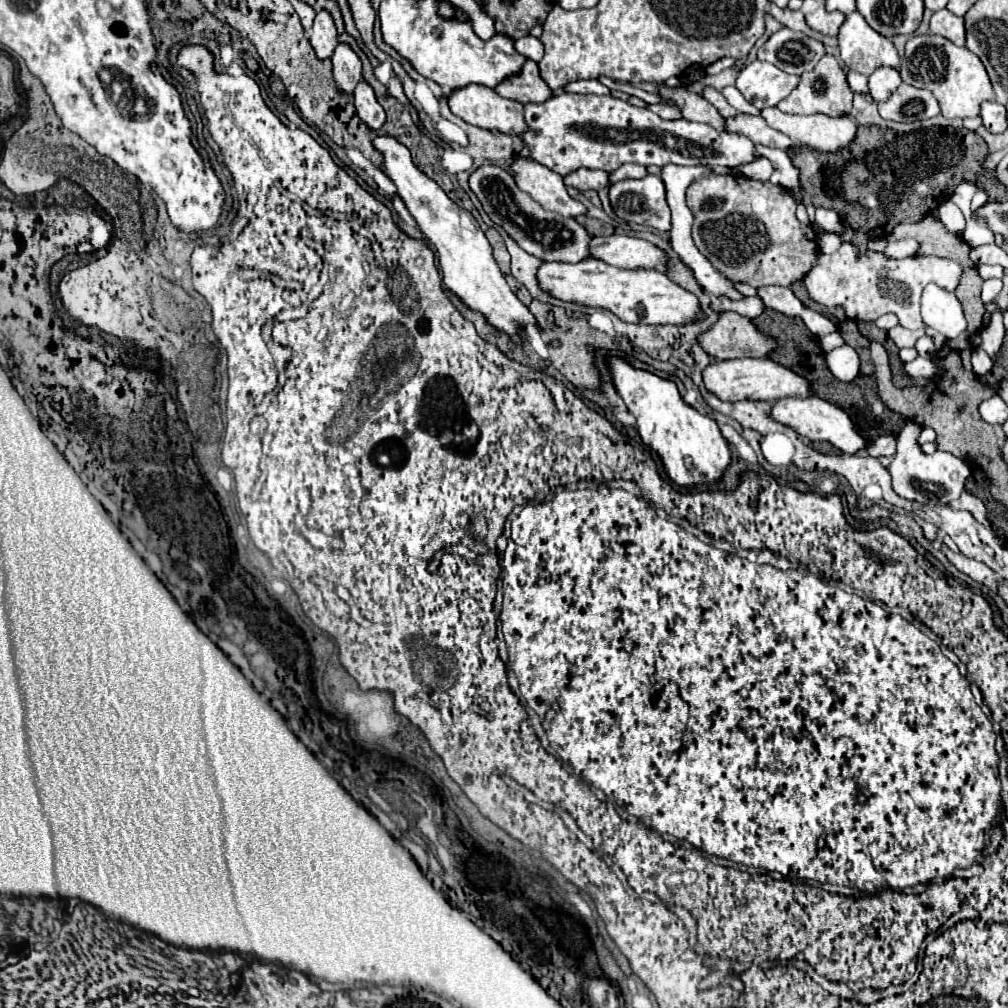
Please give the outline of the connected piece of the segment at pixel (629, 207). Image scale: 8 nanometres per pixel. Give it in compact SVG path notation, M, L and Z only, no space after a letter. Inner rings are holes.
M660 177L624 179L610 185L610 205L616 217L628 223L640 223L658 231L670 229L670 209L664 197Z

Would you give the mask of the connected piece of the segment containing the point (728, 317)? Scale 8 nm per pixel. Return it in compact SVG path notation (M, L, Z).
M720 313L720 319L708 331L698 335L698 343L714 359L766 357L776 343L764 337L750 319L738 313Z

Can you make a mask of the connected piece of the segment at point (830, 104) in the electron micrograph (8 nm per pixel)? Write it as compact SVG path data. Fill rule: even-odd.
M824 55L814 71L802 73L798 87L778 103L778 109L784 113L798 113L798 115L810 115L810 113L826 113L830 117L842 117L848 115L852 109L852 91L846 81L846 73L840 69L838 61L832 55Z

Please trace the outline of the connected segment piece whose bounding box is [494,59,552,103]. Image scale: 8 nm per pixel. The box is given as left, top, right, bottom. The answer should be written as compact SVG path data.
M526 61L520 69L520 73L516 73L514 77L506 77L506 81L498 83L494 87L494 91L500 97L506 99L514 99L520 103L542 103L548 97L552 97L550 87L542 81L540 73L538 73L538 65L534 61Z

